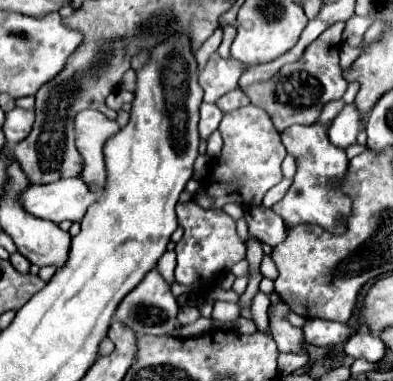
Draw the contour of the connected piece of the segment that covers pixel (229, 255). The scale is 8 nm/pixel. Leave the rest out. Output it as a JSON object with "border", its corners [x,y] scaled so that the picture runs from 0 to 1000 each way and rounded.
{"border":[[[491,525],[471,535],[450,535],[450,572],[455,593],[466,593],[471,614],[445,646],[450,667],[450,698],[445,698],[445,735],[455,745],[496,751],[522,772],[522,761],[537,761],[542,740],[578,714],[593,693],[623,677],[623,635],[598,609],[598,583],[588,567],[578,567],[567,551],[522,551],[501,541]]]}

